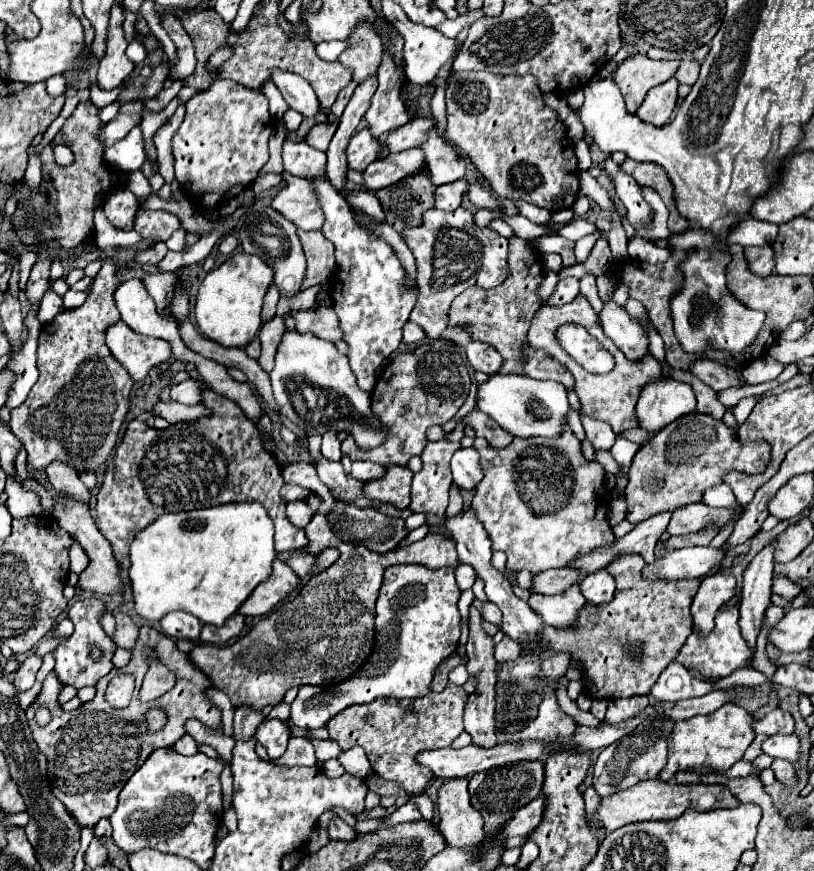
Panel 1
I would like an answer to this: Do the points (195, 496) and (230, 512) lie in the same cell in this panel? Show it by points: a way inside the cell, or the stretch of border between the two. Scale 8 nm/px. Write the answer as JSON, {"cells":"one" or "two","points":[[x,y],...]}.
{"cells":"two","points":[[149,525],[158,518],[165,516],[165,513],[182,513],[225,503],[258,501],[265,507],[273,522],[274,546]]}

